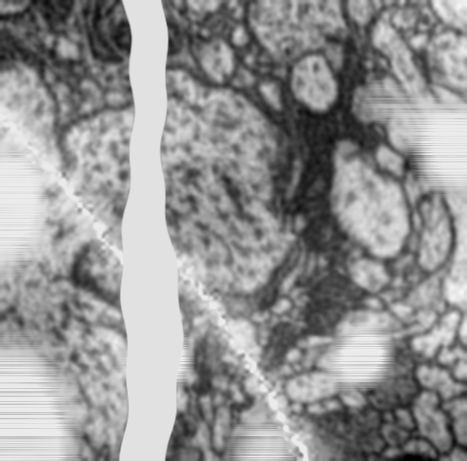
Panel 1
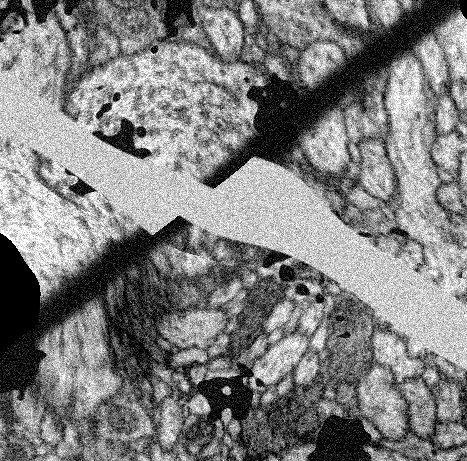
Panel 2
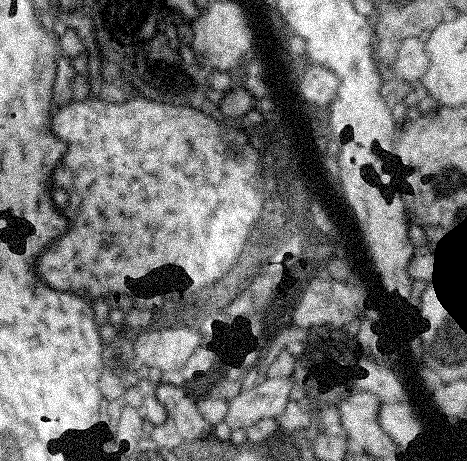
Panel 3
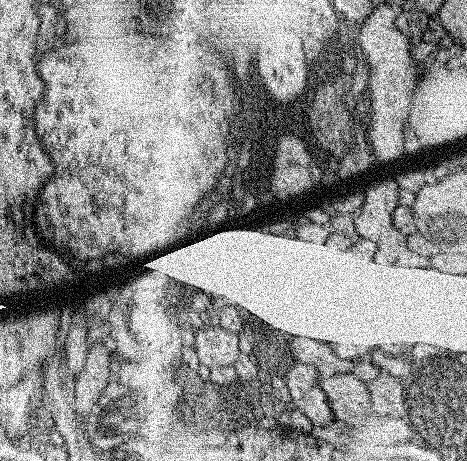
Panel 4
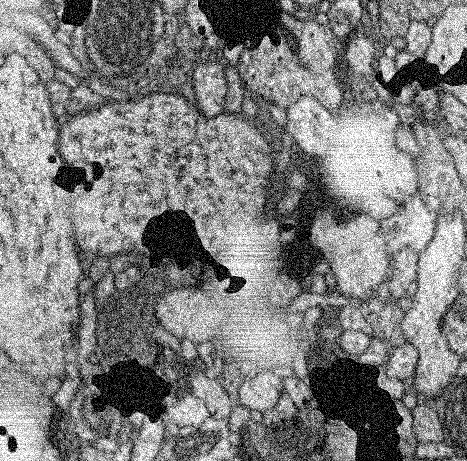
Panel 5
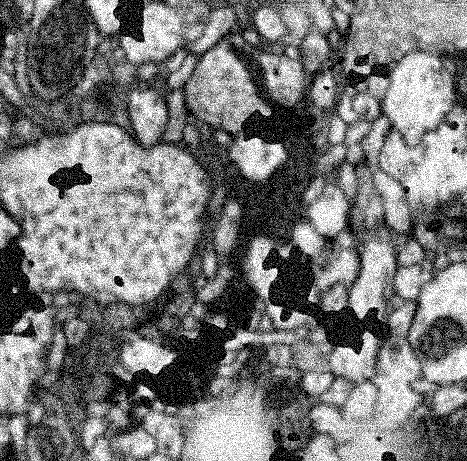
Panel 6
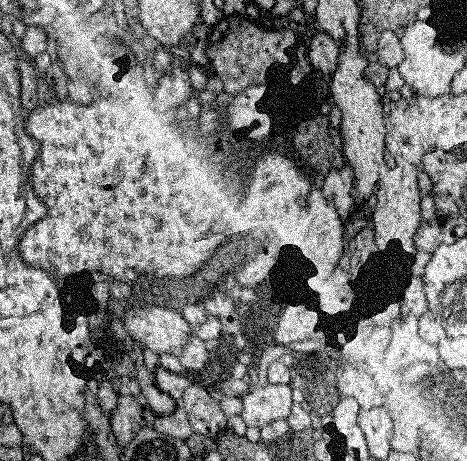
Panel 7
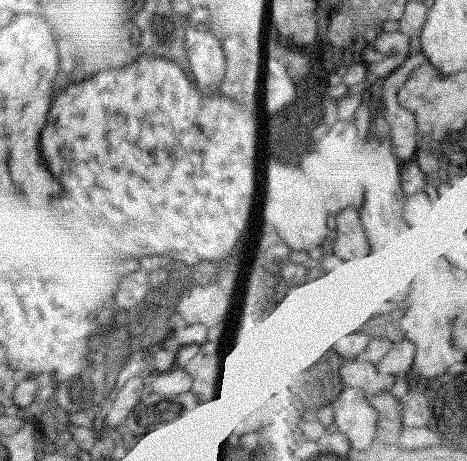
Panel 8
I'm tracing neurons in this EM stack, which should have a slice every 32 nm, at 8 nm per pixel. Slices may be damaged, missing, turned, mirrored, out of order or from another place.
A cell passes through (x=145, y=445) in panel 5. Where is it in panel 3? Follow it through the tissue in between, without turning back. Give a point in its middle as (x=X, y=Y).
(x=129, y=429)

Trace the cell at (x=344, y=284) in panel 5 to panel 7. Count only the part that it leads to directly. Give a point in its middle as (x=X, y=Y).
(x=278, y=207)

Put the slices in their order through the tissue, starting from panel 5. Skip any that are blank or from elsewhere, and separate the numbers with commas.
5, 6, 8, 2, 1, 4, 7, 3

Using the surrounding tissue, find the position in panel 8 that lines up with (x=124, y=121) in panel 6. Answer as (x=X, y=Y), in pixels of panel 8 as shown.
(x=182, y=59)

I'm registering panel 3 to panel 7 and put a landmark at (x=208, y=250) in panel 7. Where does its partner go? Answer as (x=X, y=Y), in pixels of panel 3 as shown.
(x=242, y=244)

